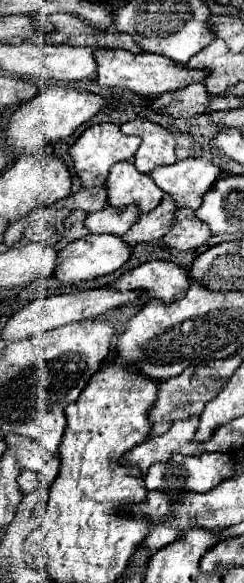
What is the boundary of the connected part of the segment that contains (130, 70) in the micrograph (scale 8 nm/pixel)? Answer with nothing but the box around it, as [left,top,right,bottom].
[93,48,205,96]

